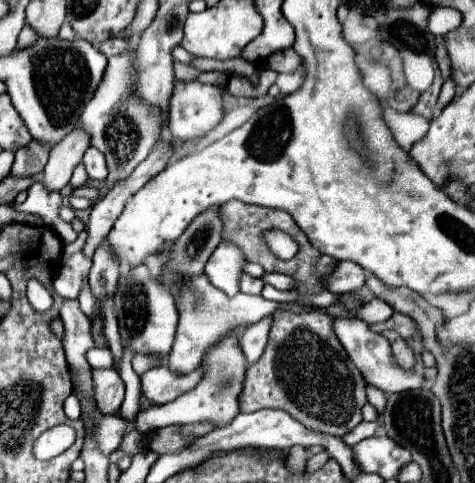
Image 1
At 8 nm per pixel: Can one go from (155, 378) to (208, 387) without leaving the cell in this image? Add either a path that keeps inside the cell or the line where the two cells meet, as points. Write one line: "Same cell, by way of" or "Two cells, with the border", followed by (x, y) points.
Two cells, with the border (153, 404), (163, 405), (164, 403), (169, 403), (180, 397), (181, 394), (186, 393), (186, 391), (196, 387), (203, 377), (203, 366), (201, 366)

